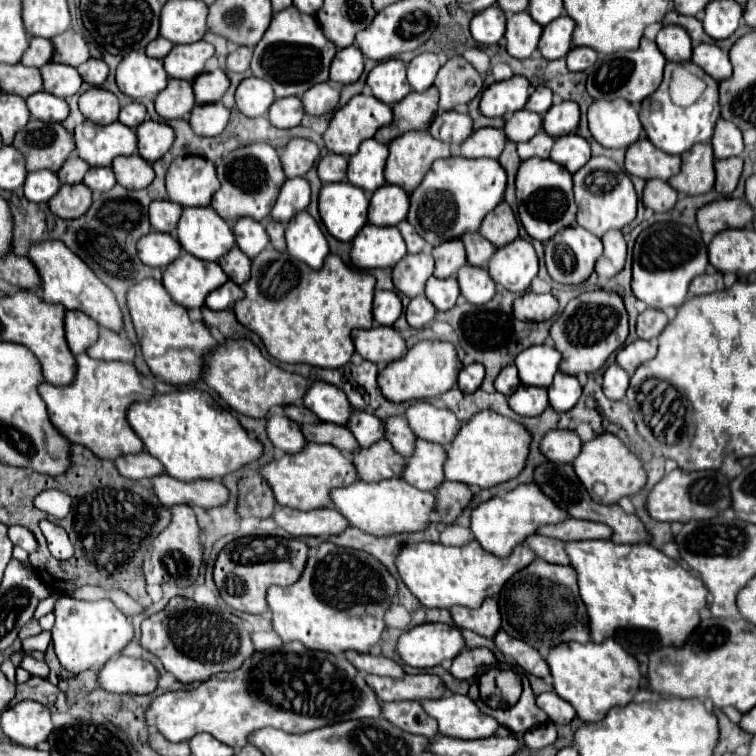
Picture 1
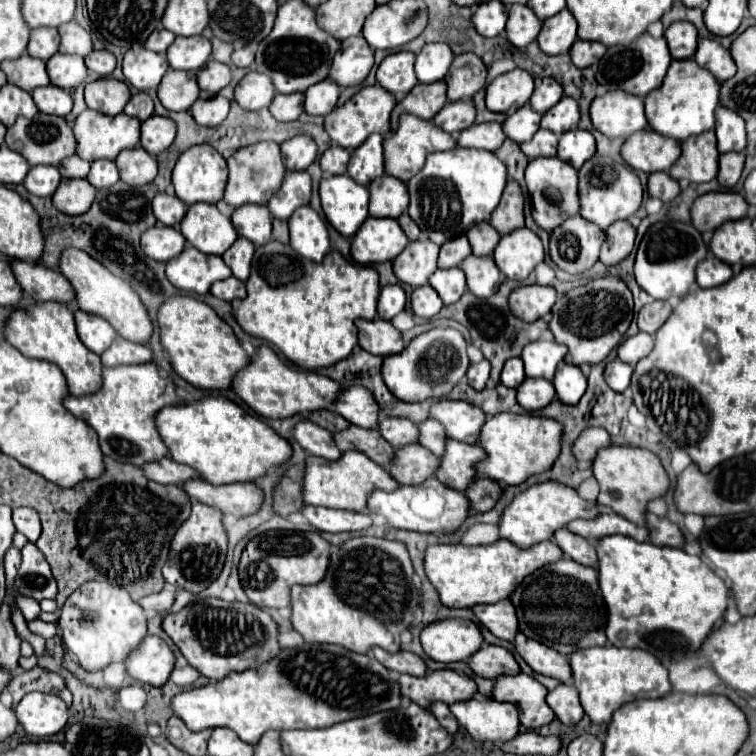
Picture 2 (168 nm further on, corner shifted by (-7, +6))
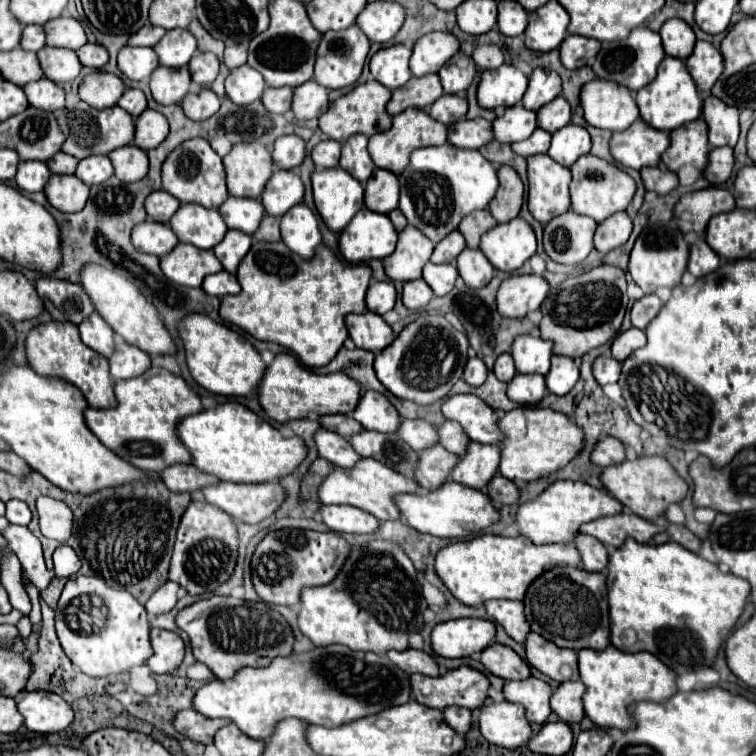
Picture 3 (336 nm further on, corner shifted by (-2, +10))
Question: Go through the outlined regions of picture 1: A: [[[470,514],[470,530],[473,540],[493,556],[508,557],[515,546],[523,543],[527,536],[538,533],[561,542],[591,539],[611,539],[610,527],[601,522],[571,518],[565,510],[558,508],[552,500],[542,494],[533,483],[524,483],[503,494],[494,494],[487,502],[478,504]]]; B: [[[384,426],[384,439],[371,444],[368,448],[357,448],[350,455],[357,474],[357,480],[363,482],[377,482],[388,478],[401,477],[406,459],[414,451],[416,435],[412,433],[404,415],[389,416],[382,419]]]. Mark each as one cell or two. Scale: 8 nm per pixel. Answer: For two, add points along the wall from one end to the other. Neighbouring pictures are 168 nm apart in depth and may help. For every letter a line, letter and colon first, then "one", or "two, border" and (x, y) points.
A: two, border (568, 517), (565, 517), (558, 523), (541, 525), (536, 530), (537, 532)
B: two, border (384, 439), (394, 449), (405, 459)

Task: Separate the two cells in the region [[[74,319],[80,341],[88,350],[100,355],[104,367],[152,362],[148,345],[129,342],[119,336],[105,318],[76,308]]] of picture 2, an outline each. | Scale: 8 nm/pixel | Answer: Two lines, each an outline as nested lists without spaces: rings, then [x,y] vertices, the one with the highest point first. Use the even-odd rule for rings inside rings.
[[[76,308],[74,319],[80,341],[95,354],[103,354],[103,351],[108,350],[114,338],[118,336],[113,326],[105,318],[96,314]]]
[[[118,335],[100,358],[104,367],[146,364],[152,362],[152,350],[148,345],[129,342]]]

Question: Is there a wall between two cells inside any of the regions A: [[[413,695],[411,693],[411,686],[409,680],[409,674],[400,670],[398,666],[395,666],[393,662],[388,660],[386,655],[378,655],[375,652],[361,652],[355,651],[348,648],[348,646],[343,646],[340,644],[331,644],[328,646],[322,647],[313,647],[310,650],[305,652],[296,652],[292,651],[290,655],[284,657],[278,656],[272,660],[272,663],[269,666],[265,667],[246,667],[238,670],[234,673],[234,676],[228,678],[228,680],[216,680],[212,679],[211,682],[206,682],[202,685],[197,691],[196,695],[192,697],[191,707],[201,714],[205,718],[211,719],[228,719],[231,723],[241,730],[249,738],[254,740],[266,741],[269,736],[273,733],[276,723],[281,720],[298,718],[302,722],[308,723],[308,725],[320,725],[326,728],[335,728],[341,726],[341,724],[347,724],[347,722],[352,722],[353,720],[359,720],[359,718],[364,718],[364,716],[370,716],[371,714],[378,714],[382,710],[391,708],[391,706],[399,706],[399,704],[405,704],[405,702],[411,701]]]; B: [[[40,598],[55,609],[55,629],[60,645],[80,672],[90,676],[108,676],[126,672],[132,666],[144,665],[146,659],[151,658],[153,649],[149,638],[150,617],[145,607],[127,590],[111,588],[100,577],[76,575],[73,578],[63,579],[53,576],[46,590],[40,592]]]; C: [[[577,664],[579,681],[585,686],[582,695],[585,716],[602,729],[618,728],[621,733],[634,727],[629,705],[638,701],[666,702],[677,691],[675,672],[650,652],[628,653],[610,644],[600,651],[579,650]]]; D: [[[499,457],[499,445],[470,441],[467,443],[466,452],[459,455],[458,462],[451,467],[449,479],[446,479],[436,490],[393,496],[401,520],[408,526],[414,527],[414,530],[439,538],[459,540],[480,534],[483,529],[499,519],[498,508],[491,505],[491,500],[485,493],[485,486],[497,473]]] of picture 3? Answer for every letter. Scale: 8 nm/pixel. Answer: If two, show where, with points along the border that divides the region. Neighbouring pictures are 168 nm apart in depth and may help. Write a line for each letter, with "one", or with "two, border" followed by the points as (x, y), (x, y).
A: one
B: two, border (67, 579), (60, 594), (55, 608)
C: one
D: two, border (449, 479), (467, 485), (484, 491)

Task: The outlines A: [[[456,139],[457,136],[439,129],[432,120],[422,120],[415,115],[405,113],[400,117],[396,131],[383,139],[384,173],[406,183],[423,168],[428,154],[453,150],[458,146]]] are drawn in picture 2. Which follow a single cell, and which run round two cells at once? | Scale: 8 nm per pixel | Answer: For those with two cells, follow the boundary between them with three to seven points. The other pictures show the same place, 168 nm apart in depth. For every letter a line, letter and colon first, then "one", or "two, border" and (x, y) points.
A: one

